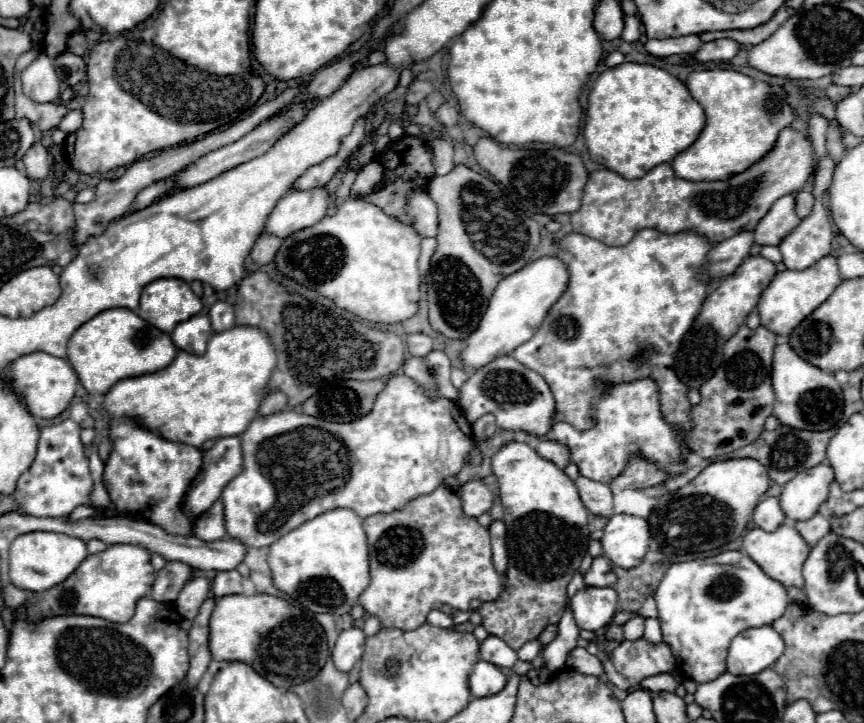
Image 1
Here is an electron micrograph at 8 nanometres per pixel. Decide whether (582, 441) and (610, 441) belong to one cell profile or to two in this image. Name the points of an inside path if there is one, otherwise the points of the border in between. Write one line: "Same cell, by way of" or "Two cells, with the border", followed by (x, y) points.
Same cell, by way of (596, 445)

